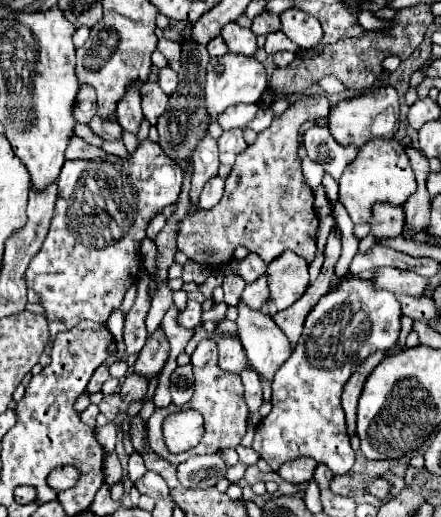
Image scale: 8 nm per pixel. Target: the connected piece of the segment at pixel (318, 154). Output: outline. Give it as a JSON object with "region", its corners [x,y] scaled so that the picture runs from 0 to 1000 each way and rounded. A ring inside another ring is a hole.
{"region":[[[707,244],[689,259],[689,282],[698,290],[698,306],[730,317],[744,337],[757,337],[762,348],[771,348],[780,325],[807,306],[812,290],[803,282],[771,282],[744,255],[744,248]]]}

